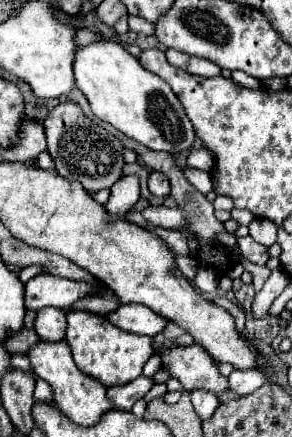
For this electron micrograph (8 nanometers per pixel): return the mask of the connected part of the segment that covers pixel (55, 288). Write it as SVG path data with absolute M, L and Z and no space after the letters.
M38 274L26 282L24 304L28 310L40 310L46 306L54 308L68 308L72 302L96 294L90 284L66 280L52 274Z

